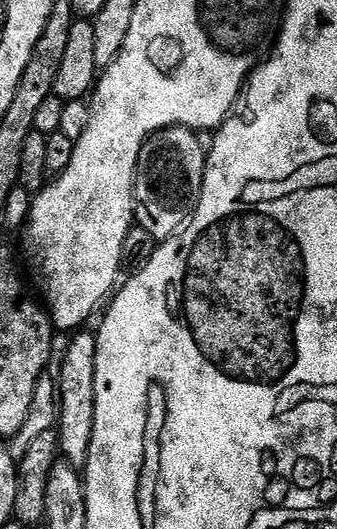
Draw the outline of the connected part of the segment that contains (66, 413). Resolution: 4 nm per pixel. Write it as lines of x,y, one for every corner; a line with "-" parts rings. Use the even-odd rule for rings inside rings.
81,329
72,336
61,355
61,368
55,372
56,400
59,410
55,434
61,446
60,458
72,467
84,468
91,449
91,433
95,429
95,357
97,337
89,329

